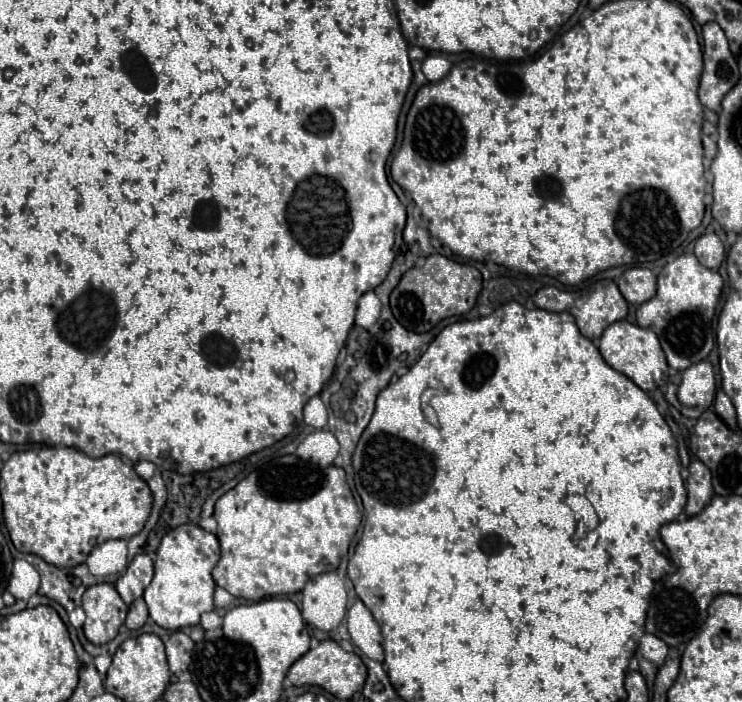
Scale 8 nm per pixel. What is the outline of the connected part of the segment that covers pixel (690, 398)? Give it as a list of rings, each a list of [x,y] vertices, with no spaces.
[[[709,362],[693,364],[681,374],[677,398],[683,406],[696,408],[696,412],[701,414],[713,403],[715,394],[717,394],[717,380],[713,374],[713,366]]]

